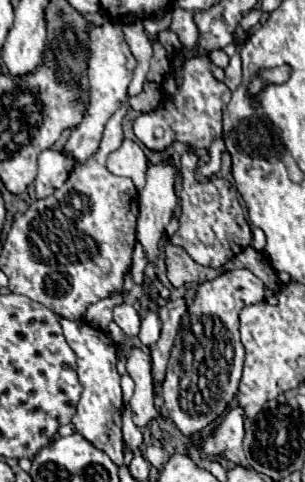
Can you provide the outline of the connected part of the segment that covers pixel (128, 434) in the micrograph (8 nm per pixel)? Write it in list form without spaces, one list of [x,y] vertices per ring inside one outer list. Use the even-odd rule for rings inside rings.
[[[125,404],[122,411],[122,433],[124,445],[126,446],[124,454],[124,464],[129,466],[133,459],[133,448],[139,448],[143,443],[143,434],[134,424],[132,419],[132,411],[129,404]]]

